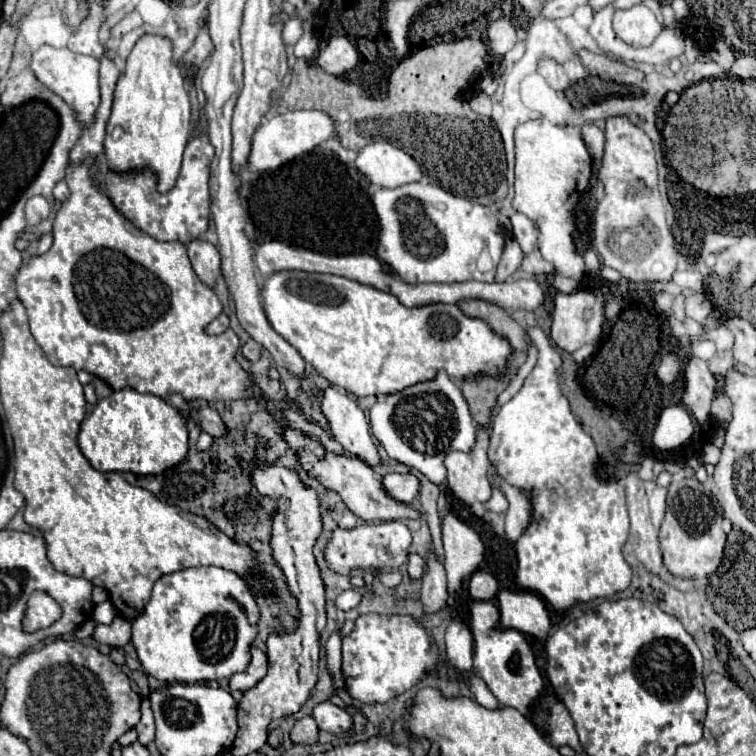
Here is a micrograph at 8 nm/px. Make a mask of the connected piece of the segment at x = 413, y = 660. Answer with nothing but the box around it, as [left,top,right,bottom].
[343,615,439,705]

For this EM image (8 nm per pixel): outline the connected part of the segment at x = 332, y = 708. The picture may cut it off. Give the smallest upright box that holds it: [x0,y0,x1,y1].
[313,701,351,735]

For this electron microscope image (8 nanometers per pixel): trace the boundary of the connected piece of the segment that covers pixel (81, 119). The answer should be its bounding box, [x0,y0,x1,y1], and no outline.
[31,45,101,127]

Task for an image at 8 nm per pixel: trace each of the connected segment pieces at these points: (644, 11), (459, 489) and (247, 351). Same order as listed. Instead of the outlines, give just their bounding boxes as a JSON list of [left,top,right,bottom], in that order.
[[613,3,663,47],[445,425,491,505],[241,339,261,363]]

